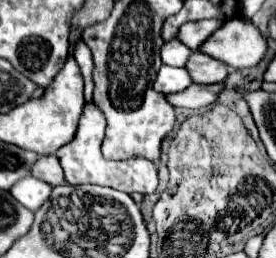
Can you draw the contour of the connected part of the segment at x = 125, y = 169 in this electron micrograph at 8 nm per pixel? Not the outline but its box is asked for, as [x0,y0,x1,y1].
[55,103,157,193]

